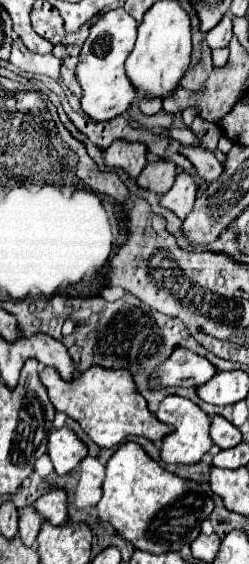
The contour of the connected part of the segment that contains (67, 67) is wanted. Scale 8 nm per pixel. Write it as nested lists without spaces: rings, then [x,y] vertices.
[[[66,57],[62,61],[62,81],[66,83],[66,87],[72,91],[72,95],[76,95],[78,99],[82,97],[82,87],[76,79],[76,65],[78,65],[78,57]]]

